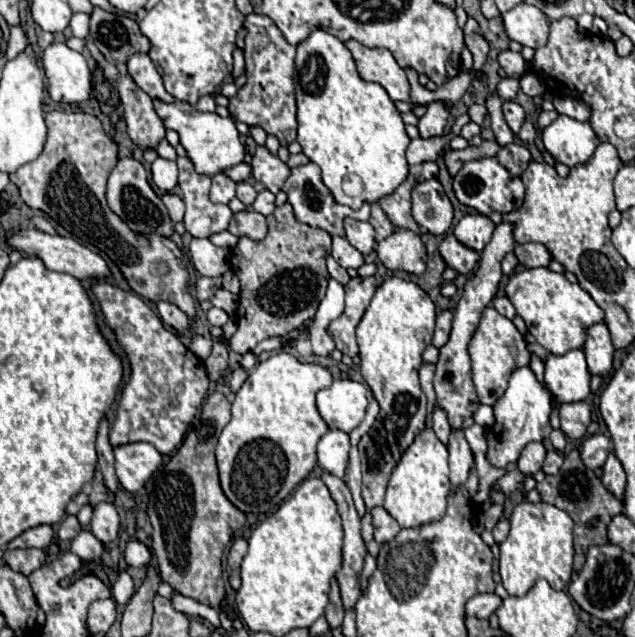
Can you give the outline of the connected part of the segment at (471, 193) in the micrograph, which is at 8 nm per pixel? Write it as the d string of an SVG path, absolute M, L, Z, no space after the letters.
M495 158L467 162L453 178L453 190L455 190L455 196L461 204L471 206L485 216L489 216L493 210L497 210L501 214L513 212L523 204L523 196L525 196L525 188L523 188L521 178L507 172Z

